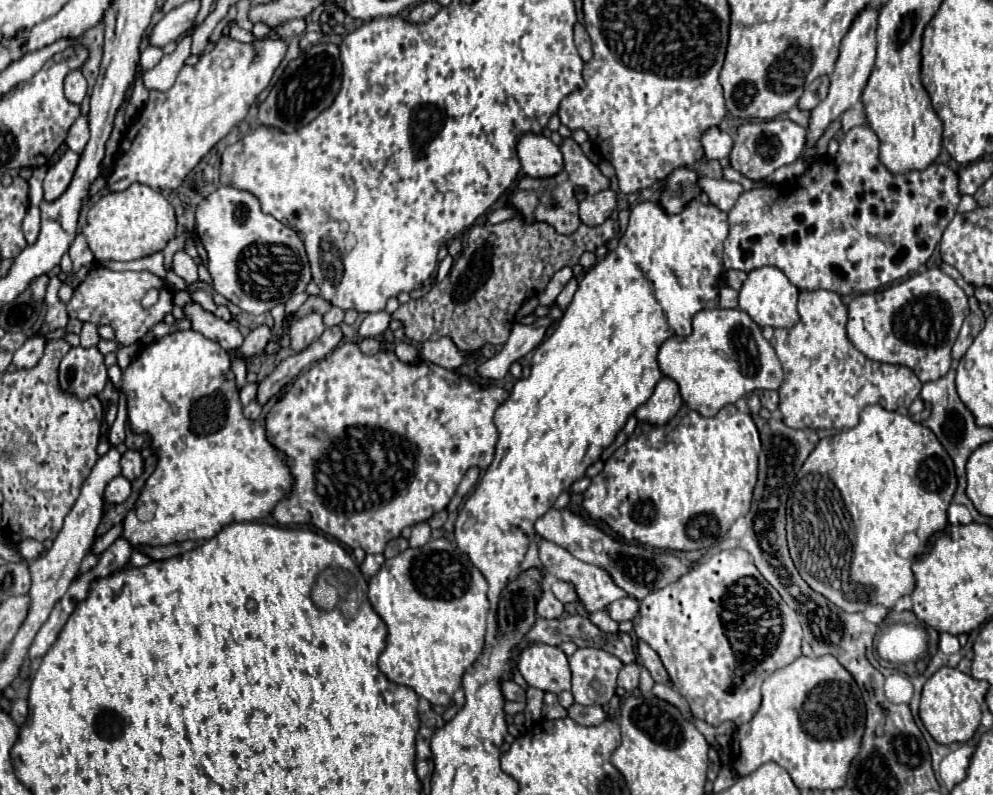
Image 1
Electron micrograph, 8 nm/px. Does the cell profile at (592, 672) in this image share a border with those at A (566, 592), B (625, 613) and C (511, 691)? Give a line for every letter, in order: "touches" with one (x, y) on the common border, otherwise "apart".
A: apart
B: apart
C: apart

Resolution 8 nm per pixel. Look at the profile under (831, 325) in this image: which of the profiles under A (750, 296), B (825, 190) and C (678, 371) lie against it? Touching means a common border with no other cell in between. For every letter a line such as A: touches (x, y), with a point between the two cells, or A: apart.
A: touches (797, 313)
B: touches (824, 289)
C: touches (779, 361)

